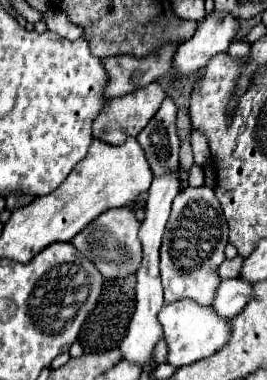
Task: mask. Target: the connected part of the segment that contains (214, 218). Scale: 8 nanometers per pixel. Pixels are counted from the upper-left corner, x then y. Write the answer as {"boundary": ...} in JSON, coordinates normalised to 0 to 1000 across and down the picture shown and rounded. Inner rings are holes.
{"boundary":[[[779,487],[682,497],[622,587],[599,650],[599,718],[614,750],[614,797],[719,787],[749,803],[787,803],[816,755],[816,697],[839,687],[839,645],[854,639],[854,592],[839,587],[831,545]]]}

